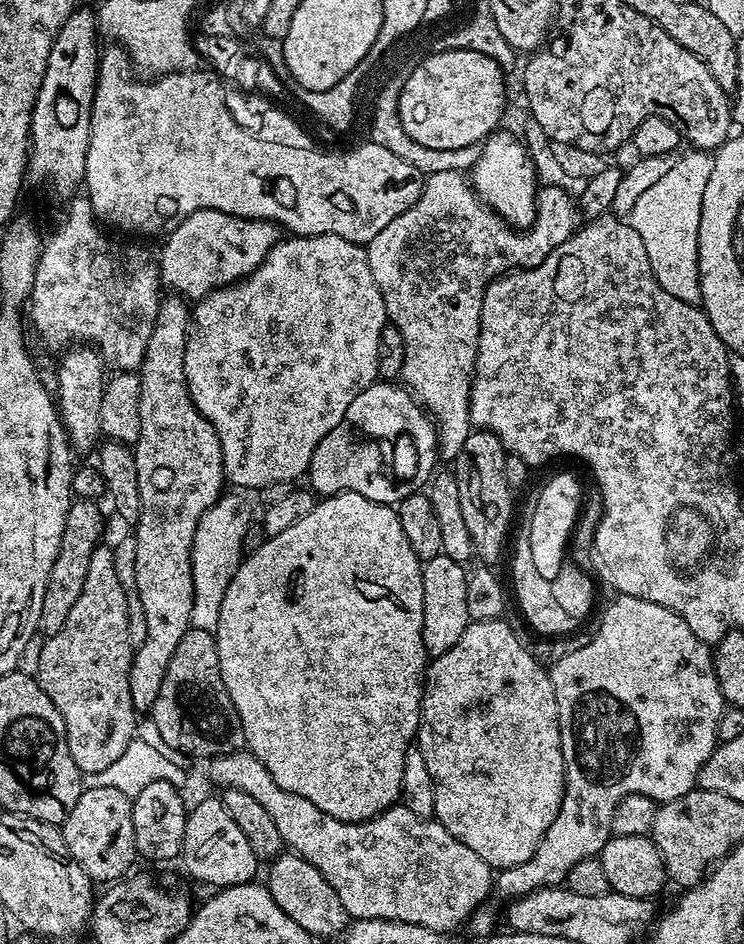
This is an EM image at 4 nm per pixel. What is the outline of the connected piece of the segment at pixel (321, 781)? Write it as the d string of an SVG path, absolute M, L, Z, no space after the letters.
M339 492L337 496L323 497L314 510L306 514L306 518L290 526L290 530L282 530L282 534L269 536L263 542L265 544L258 545L253 552L251 549L245 555L234 578L230 578L214 633L222 682L226 682L226 694L230 694L234 710L238 710L238 718L242 718L247 751L256 756L266 770L270 770L270 778L274 778L282 790L314 802L318 810L351 824L372 820L400 800L406 754L413 747L420 730L426 679L426 653L422 646L422 562L414 550L410 550L410 541L402 531L402 522L398 522L395 507L379 504L357 492Z

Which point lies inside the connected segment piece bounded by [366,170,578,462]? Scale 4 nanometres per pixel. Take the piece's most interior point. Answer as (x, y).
(434, 263)

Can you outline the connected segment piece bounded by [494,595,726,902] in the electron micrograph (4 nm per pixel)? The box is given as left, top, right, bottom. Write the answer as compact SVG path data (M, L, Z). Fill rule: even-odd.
M617 595L615 599L616 601L605 610L604 617L601 618L600 625L596 628L596 633L593 631L589 635L586 646L582 646L582 650L574 650L574 654L551 665L550 675L554 686L554 698L558 706L558 726L560 727L562 758L564 759L564 797L562 806L558 810L558 818L554 818L554 822L550 822L535 854L518 866L501 868L495 873L494 896L504 900L503 902L519 900L521 896L530 894L535 888L555 888L563 885L568 879L570 870L574 870L574 866L578 866L578 862L591 856L599 857L606 842L612 839L614 806L618 802L622 802L622 798L626 794L641 792L657 802L682 798L687 792L691 792L693 788L697 787L702 766L708 761L712 751L716 749L718 722L722 718L726 705L722 690L718 686L716 671L712 665L712 652L709 645L701 642L694 634L694 630L690 630L690 626L686 626L686 622L682 622L682 618L666 606L658 606L654 602L646 602L642 598L633 596Z

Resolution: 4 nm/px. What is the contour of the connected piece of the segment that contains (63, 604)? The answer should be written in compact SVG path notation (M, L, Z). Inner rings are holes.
M77 499L66 514L66 526L62 530L62 542L58 546L58 558L50 570L50 578L46 586L46 596L42 598L42 614L39 631L45 637L58 634L74 602L78 602L78 594L82 594L82 582L86 582L86 570L90 570L90 554L101 547L100 535L104 532L104 516L100 513L101 505L95 500Z

